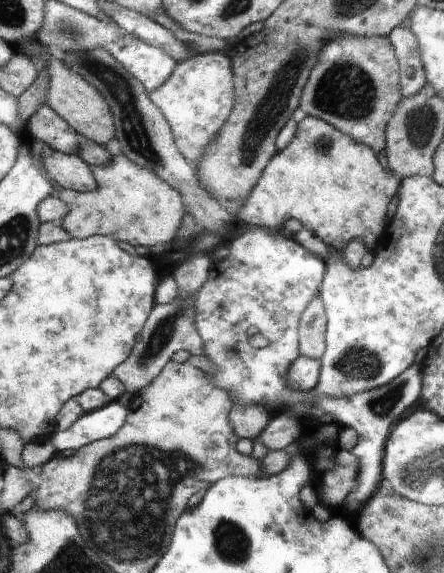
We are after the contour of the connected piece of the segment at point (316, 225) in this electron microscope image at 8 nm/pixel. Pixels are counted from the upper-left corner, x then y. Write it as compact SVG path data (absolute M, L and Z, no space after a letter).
M301 116L301 121L291 143L267 164L261 179L255 184L245 205L237 213L237 220L244 226L259 226L273 231L283 231L283 221L297 219L301 221L315 237L319 237L331 249L341 251L353 237L365 237L367 243L373 243L382 235L384 219L389 203L400 188L401 181L379 164L377 154L363 142L336 130L335 126L313 116Z

